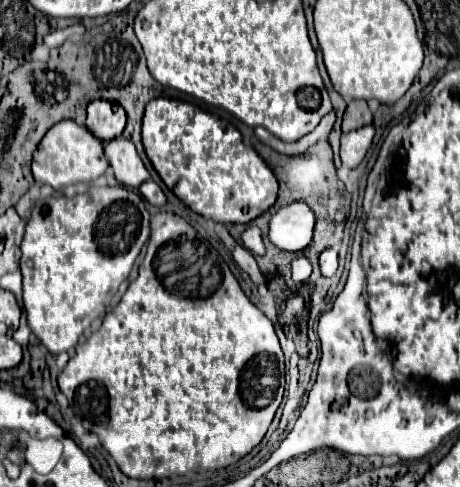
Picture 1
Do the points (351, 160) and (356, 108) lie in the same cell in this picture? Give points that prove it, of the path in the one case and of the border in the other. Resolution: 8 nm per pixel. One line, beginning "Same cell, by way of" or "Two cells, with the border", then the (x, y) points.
Two cells, with the border (355, 130), (358, 130), (359, 128), (364, 128), (369, 124), (375, 123)

